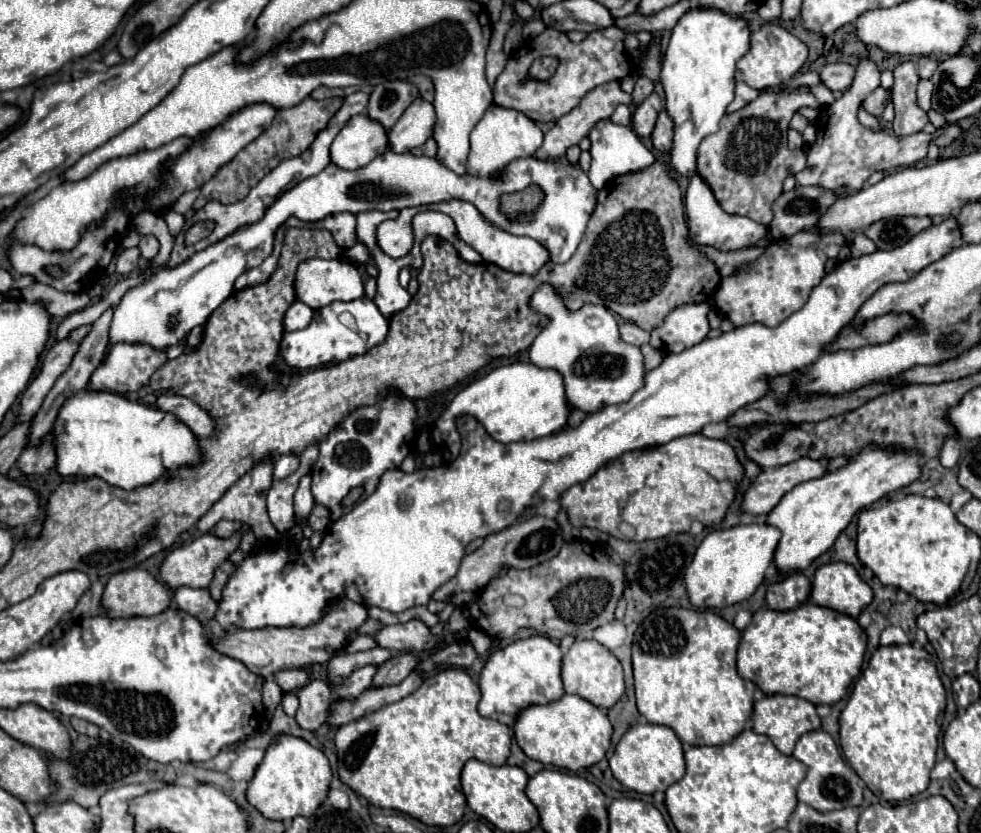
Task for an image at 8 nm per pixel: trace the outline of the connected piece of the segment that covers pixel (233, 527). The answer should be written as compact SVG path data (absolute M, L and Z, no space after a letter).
M221 520L217 526L215 526L215 534L219 538L227 538L227 536L233 536L237 530L239 530L239 522L229 522L229 520Z

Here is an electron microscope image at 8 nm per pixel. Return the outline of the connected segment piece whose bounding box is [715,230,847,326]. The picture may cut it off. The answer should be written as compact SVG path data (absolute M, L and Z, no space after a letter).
M807 230L787 240L771 242L757 260L723 278L715 296L715 308L735 326L753 322L777 326L807 302L811 288L815 288L825 274L825 262L837 258L845 242L841 234L815 234Z

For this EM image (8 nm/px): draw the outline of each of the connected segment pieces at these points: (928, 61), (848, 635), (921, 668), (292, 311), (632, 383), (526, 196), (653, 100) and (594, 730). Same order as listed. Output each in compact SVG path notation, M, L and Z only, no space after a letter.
M919 58L919 62L917 62L917 66L919 66L919 78L931 78L933 76L933 72L935 72L935 68L937 68L937 60L933 60L933 58Z
M811 602L787 612L761 608L743 632L737 652L737 672L741 678L755 682L765 694L799 696L813 704L835 704L859 676L865 644L865 630L857 620L831 608Z
M913 644L879 646L841 712L841 750L877 798L907 800L929 786L943 712L945 688L933 658Z
M293 302L289 306L289 310L285 312L285 330L287 332L293 332L293 330L301 330L301 328L307 328L307 324L313 320L313 310L307 308L307 304L303 302Z
M543 284L533 294L531 308L551 320L529 348L531 362L537 368L557 370L563 376L565 400L571 408L591 414L605 406L627 402L643 386L643 354L637 346L621 340L617 320L607 308L587 304L571 312L549 284Z
M531 184L531 188L525 188L523 192L505 194L503 196L503 210L515 218L519 214L531 214L539 208L543 202L543 190L537 184Z
M653 92L651 96L647 96L637 110L633 112L633 130L641 136L641 138L649 138L653 128L655 128L655 120L659 110L663 110L663 102L661 98Z
M569 694L545 706L525 708L515 722L517 744L529 758L571 772L577 772L579 768L591 768L601 762L611 746L611 734L613 726L606 710L593 706L581 696Z

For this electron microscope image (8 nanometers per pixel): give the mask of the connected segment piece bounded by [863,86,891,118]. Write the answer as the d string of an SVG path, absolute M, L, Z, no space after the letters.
M875 88L865 100L863 100L863 106L865 106L865 110L869 112L869 114L873 114L873 116L881 116L881 112L883 112L883 108L887 106L887 102L891 100L891 94L889 94L889 90L885 90L885 88Z

